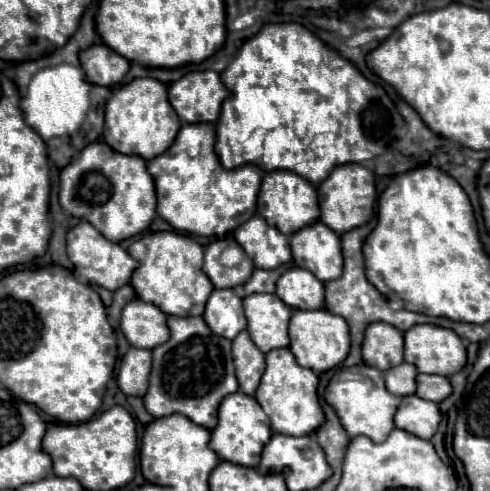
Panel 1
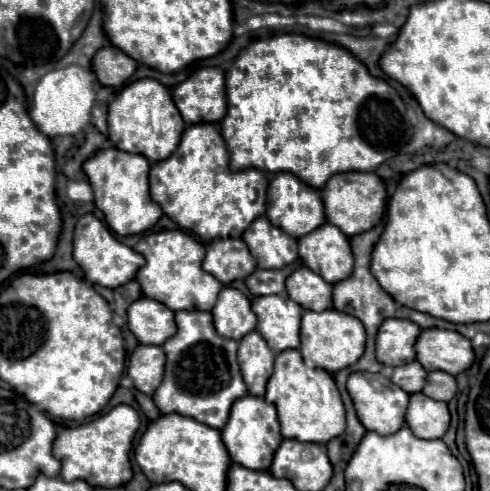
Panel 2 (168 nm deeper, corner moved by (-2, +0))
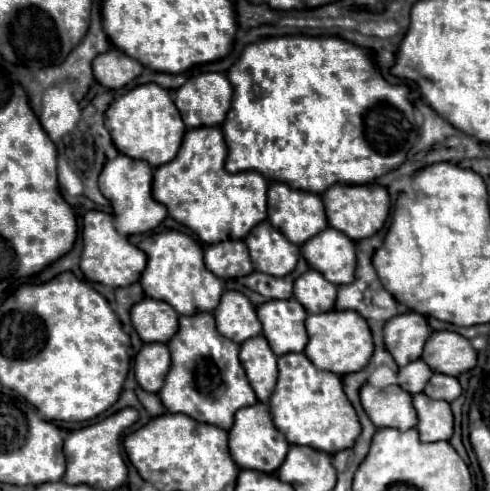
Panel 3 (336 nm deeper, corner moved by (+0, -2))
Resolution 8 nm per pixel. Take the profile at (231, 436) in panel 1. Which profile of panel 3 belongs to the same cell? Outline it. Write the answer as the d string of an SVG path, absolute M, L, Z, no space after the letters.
M263 403L243 407L235 413L235 425L229 431L229 451L233 455L233 461L241 469L253 469L261 473L275 473L277 467L285 461L285 455L289 451L287 439L281 435L281 431L275 429L271 415Z

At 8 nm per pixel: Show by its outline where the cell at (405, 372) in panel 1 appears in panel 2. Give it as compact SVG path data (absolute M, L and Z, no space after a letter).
M411 361L407 365L395 367L391 381L395 381L395 385L399 385L405 393L419 393L427 381L427 371L419 365L419 361Z

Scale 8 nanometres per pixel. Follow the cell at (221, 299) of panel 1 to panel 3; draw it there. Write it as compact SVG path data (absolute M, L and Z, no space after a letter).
M225 291L213 315L217 321L217 331L235 343L243 343L245 339L261 333L261 323L257 319L255 307L239 291Z

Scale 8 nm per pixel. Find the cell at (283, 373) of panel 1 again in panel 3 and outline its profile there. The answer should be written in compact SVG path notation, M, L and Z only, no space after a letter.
M285 353L277 363L279 381L269 401L269 413L285 439L291 445L311 445L329 455L353 447L361 435L361 423L343 391L341 377L317 369L305 353Z

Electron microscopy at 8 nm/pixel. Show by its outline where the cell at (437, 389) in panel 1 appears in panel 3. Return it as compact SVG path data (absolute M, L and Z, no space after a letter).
M433 373L433 377L429 379L427 387L425 387L425 395L429 395L431 399L443 399L443 401L453 401L461 395L461 385L457 381L457 377L449 377L449 375L441 375L441 373Z

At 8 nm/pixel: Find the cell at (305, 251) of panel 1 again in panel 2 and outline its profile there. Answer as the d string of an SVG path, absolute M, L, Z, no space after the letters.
M325 223L315 229L315 233L307 233L307 237L299 239L299 257L331 285L347 279L353 269L349 237L331 223Z

